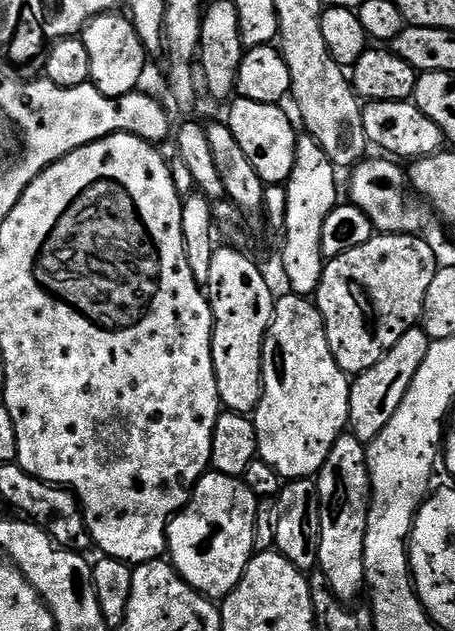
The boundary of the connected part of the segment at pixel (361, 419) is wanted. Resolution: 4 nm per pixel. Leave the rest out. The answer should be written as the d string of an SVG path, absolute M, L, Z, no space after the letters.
M424 329L408 330L406 336L402 336L402 340L398 340L398 344L394 344L394 348L390 348L390 352L386 352L386 356L382 356L382 360L378 360L378 364L374 364L374 368L355 375L354 381L351 383L348 425L350 433L358 441L365 444L374 441L382 432L382 428L386 428L386 424L390 424L390 416L394 416L394 412L398 412L398 404L402 404L422 360L426 360L429 345L430 339Z

